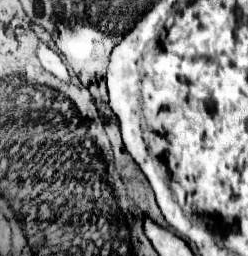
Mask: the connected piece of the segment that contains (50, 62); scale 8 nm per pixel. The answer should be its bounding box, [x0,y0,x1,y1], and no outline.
[37,44,69,80]

